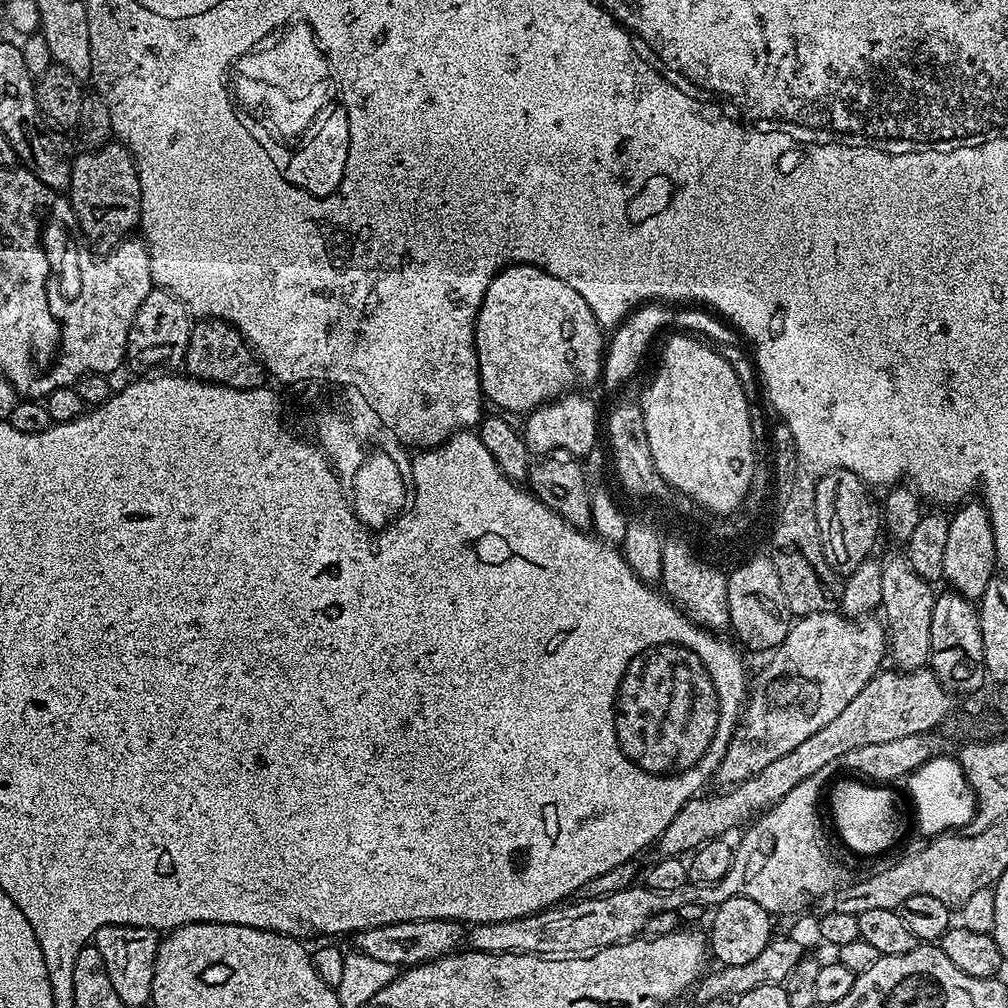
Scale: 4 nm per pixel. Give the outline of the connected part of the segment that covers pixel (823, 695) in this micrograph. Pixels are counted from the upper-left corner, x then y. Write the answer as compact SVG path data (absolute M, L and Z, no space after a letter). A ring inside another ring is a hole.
M839 611L819 612L818 614L801 616L789 627L784 643L767 657L767 659L769 658L768 665L757 674L757 684L753 688L751 685L750 691L747 693L740 719L735 730L732 731L730 744L726 746L726 754L716 768L714 775L717 781L721 780L721 785L741 784L742 781L749 780L754 774L766 770L766 766L770 766L770 762L778 762L778 758L782 758L782 754L790 754L790 750L802 746L802 742L806 742L806 738L810 738L810 734L818 734L818 730L822 730L822 726L830 726L830 722L834 722L834 718L838 718L838 714L842 714L842 710L846 710L846 706L850 706L850 702L854 702L854 698L858 698L860 691L876 677L877 672L881 671L883 664L880 663L886 660L885 625L879 619L876 619L877 621L872 619L876 618L853 618L841 614Z

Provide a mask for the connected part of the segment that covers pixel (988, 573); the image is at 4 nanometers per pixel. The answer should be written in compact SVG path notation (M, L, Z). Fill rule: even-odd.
M965 503L957 507L953 516L948 520L946 534L946 550L942 557L943 579L948 580L947 587L951 591L964 596L973 602L979 601L980 596L990 586L997 575L996 547L994 546L994 530L988 517L988 511L983 503ZM965 507L965 508L964 508Z

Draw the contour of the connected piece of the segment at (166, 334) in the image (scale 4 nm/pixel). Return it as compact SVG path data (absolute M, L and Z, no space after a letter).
M153 287L150 294L146 294L146 302L138 306L138 314L134 314L134 322L128 331L128 355L127 363L133 364L136 368L148 368L144 370L156 370L159 364L169 364L169 369L176 370L184 363L186 346L190 342L194 317L183 302L174 294L170 294L165 288Z

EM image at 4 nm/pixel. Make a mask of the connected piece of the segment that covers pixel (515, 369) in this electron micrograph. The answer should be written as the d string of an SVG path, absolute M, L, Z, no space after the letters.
M510 264L490 282L476 315L480 390L489 405L497 404L497 409L508 414L527 414L570 392L588 390L595 380L597 383L601 379L605 351L605 329L586 306L582 294L574 286L566 286L562 278L554 278L554 274L546 274L532 264Z

